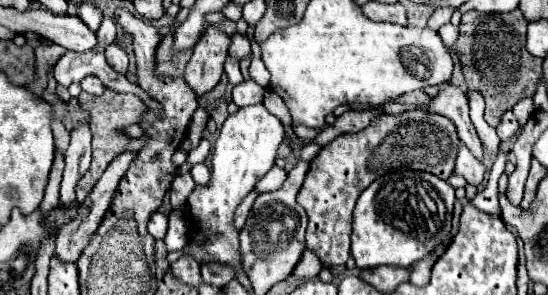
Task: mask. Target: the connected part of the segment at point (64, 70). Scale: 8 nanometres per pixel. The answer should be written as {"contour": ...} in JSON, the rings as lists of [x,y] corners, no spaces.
{"contour":[[[106,18],[106,28],[100,30],[100,44],[96,44],[92,50],[76,54],[76,52],[68,52],[64,58],[60,58],[60,62],[54,68],[54,78],[58,84],[62,84],[64,88],[68,88],[72,82],[80,82],[84,76],[98,76],[106,88],[114,90],[114,92],[138,94],[146,106],[150,106],[152,110],[160,112],[160,106],[156,106],[156,102],[152,102],[144,90],[140,90],[138,86],[130,84],[126,80],[126,76],[116,74],[116,70],[112,66],[108,66],[104,50],[108,44],[112,44],[116,40],[116,24]]]}

